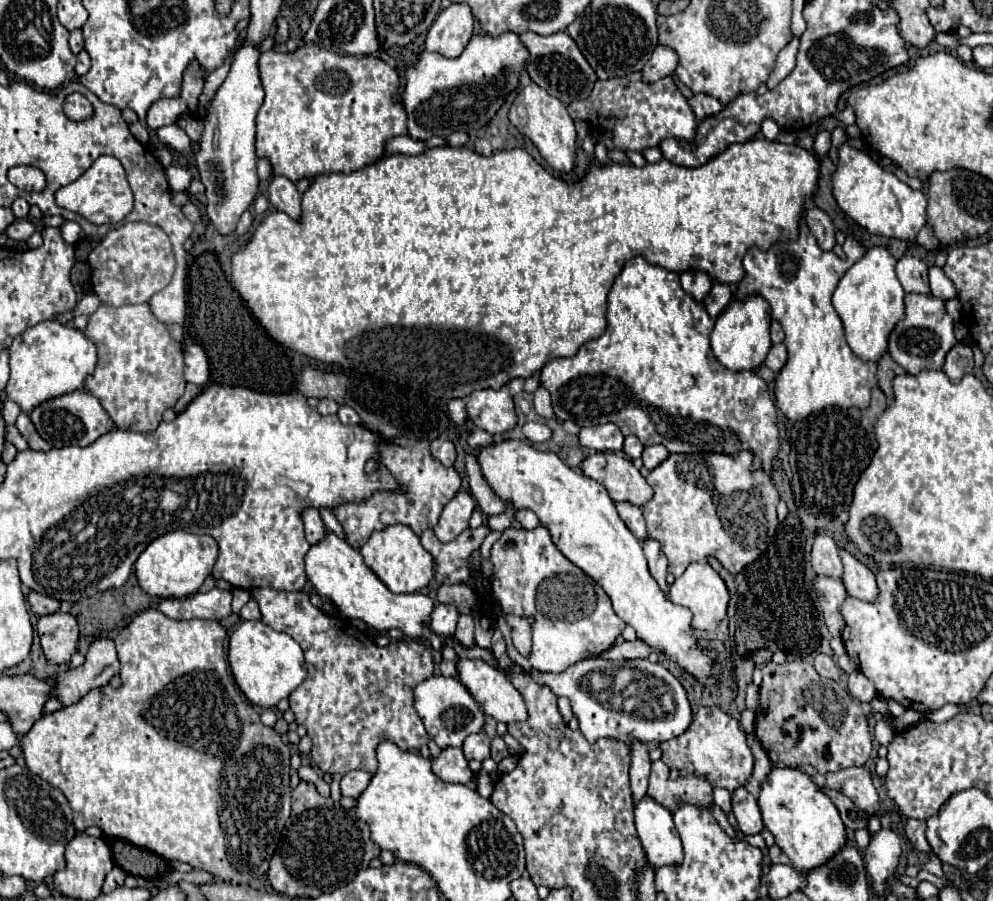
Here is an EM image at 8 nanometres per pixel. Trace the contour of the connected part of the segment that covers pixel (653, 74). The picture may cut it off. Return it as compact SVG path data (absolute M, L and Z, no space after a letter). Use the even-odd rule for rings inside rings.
M658 45L650 57L650 61L644 65L644 81L656 81L660 77L672 75L678 65L678 53L666 45Z

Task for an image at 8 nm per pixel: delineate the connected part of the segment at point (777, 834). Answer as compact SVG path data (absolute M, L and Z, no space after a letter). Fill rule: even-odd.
M772 763L772 773L764 781L758 797L758 807L764 819L764 827L774 835L776 845L788 855L792 867L808 875L812 869L830 861L846 845L846 827L832 805L828 795L824 795L816 783L802 771Z

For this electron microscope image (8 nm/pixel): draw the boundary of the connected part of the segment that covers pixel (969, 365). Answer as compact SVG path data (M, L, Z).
M956 343L948 355L946 355L946 363L942 367L942 371L948 375L950 381L960 381L964 375L972 373L974 369L974 357L972 357L972 349L964 343Z

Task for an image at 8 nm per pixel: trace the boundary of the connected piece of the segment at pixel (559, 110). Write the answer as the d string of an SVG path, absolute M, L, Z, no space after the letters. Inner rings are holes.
M536 83L520 89L516 103L510 109L510 121L516 129L520 129L520 133L524 133L540 151L540 155L546 159L546 163L560 171L560 173L570 173L574 169L576 163L576 129L574 129L574 121L566 111L566 105L548 95L542 87L538 87Z

